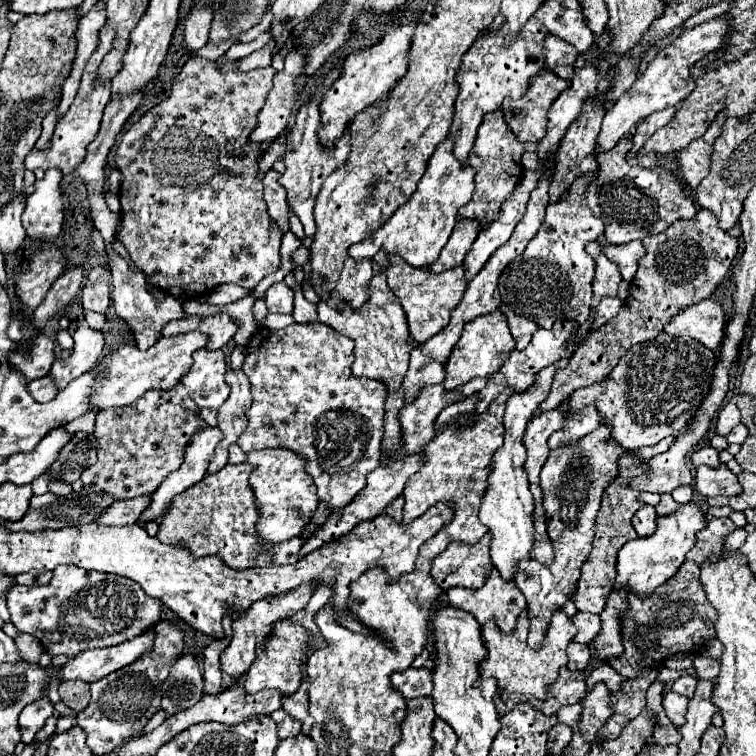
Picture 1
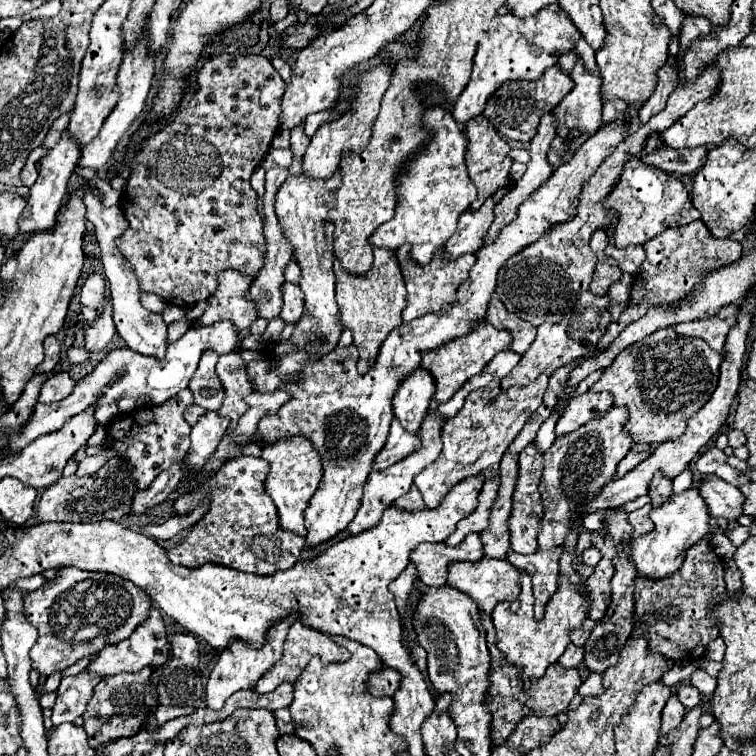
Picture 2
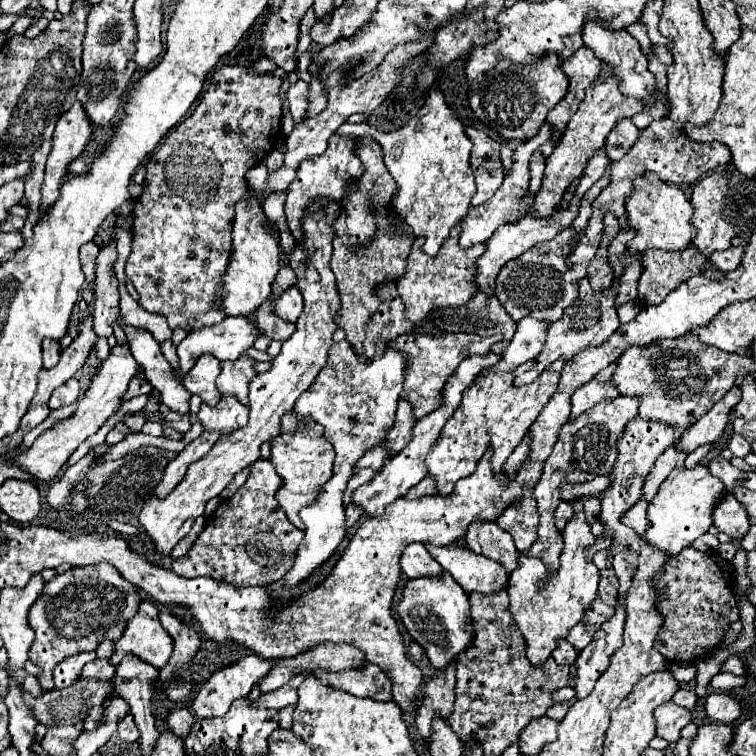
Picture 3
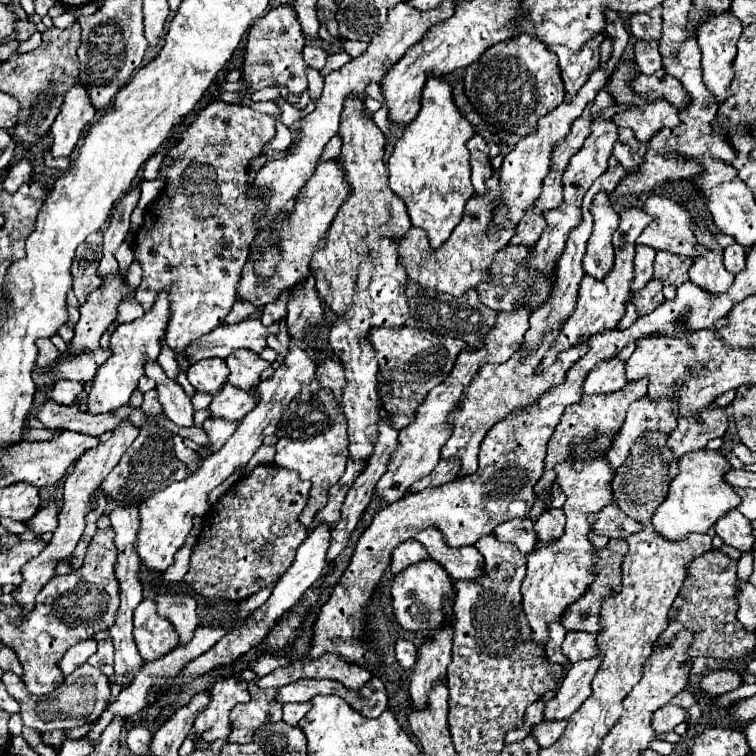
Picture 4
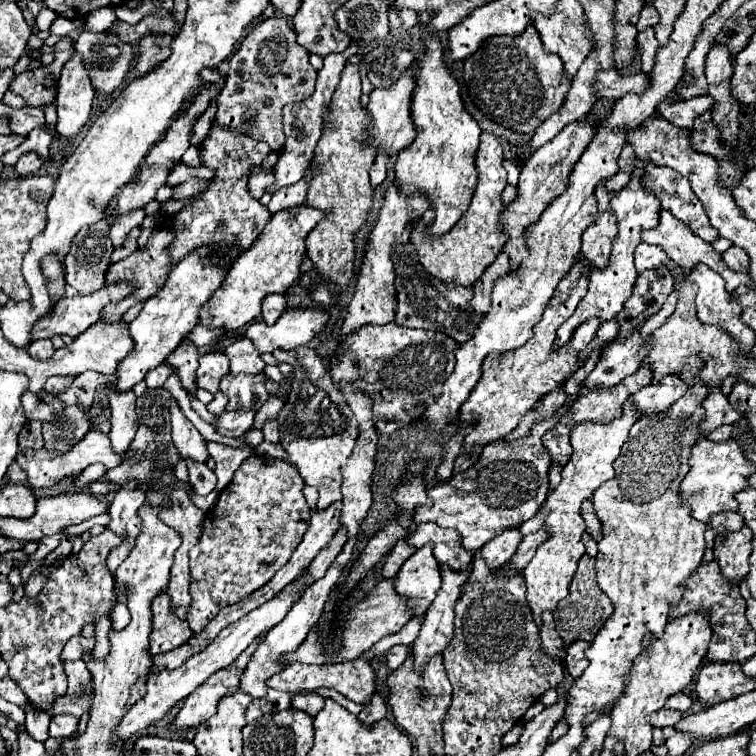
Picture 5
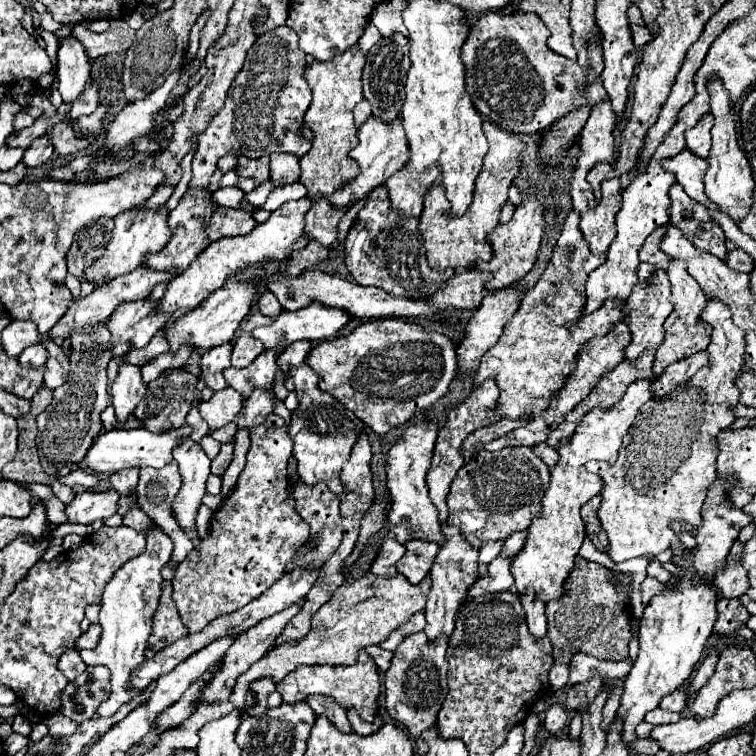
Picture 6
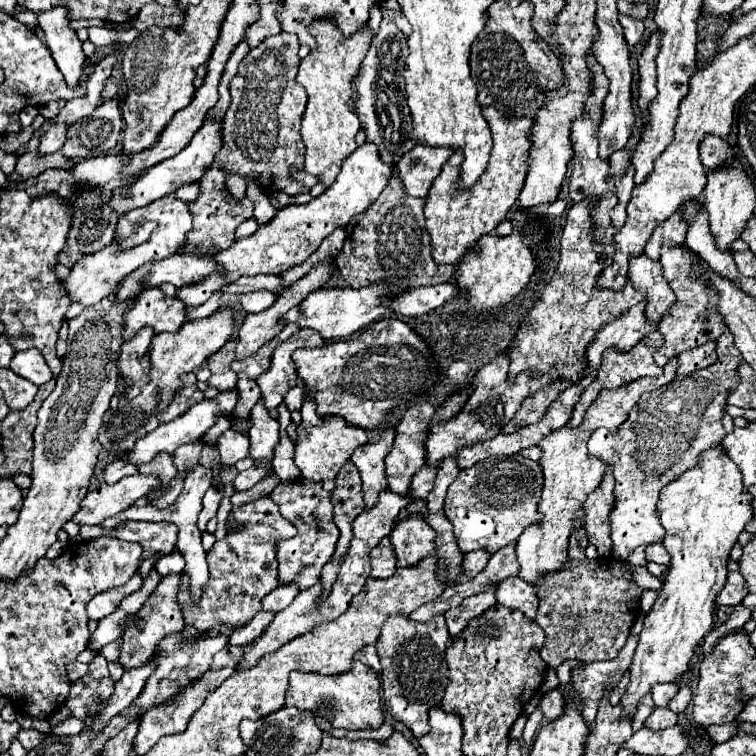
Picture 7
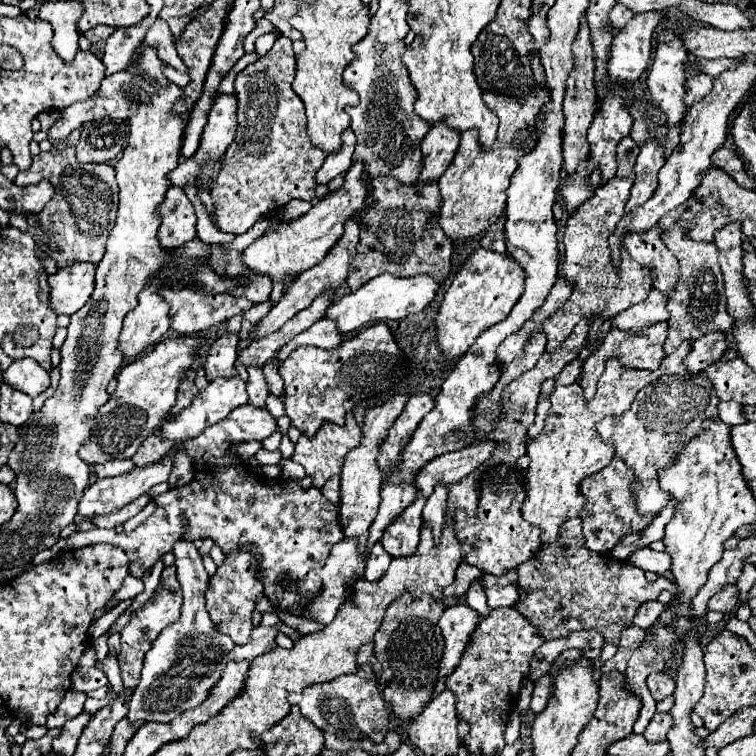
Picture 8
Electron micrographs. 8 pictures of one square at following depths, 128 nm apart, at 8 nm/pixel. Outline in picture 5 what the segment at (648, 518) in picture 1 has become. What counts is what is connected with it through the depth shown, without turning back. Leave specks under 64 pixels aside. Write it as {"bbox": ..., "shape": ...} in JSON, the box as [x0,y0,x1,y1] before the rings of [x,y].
{"bbox":[582,500,602,540],"shape":[[[584,500],[584,504],[582,504],[582,518],[586,520],[588,534],[592,534],[592,538],[594,538],[594,540],[602,540],[600,520],[596,520],[596,514],[592,512],[592,502],[590,502],[590,500]]]}

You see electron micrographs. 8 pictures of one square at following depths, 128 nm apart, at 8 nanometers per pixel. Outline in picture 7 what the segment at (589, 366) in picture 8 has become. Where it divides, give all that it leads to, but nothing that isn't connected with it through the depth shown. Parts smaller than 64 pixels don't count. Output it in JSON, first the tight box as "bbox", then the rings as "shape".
{"bbox":[570,330,664,426],"shape":[[[656,330],[656,332],[652,332],[652,336],[646,336],[644,340],[640,340],[632,350],[628,350],[628,352],[618,352],[618,350],[614,350],[614,348],[608,348],[608,352],[604,352],[604,356],[602,356],[602,364],[600,364],[600,368],[598,368],[598,372],[596,372],[596,378],[594,378],[594,382],[584,390],[584,394],[582,394],[582,398],[580,398],[580,402],[574,406],[574,412],[572,412],[572,418],[570,418],[570,426],[580,426],[582,424],[582,418],[584,418],[584,414],[586,414],[586,410],[588,410],[588,406],[596,400],[596,396],[598,396],[598,392],[602,390],[602,388],[618,388],[618,386],[624,386],[624,384],[628,384],[628,382],[632,382],[632,380],[636,380],[636,378],[642,378],[642,376],[658,376],[660,372],[662,372],[662,368],[654,362],[654,352],[662,346],[662,342],[664,342],[664,338],[662,338],[662,334]]]}

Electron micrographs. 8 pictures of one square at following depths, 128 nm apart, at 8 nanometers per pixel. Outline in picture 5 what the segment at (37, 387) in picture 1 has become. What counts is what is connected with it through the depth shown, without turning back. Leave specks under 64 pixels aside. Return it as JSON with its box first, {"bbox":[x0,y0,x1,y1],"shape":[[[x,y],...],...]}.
{"bbox":[44,376,74,394],"shape":[[[52,376],[52,378],[48,378],[44,390],[58,394],[58,392],[64,392],[72,382],[74,382],[72,376]]]}

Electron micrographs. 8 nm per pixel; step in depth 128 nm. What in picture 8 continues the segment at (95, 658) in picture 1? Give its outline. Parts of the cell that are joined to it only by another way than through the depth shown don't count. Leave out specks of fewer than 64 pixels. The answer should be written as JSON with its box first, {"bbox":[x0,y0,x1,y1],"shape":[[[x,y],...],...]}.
{"bbox":[118,566,182,690],"shape":[[[168,566],[162,572],[162,580],[160,580],[160,586],[154,592],[154,596],[144,606],[140,606],[138,610],[132,612],[130,622],[120,632],[120,646],[122,646],[122,650],[118,654],[118,662],[122,664],[120,666],[122,680],[124,680],[124,686],[128,690],[136,688],[136,684],[140,680],[140,670],[142,670],[142,664],[144,664],[144,654],[150,650],[152,642],[162,632],[162,628],[166,628],[168,624],[178,620],[180,606],[182,606],[182,592],[180,592],[180,582],[176,578],[176,566]]]}

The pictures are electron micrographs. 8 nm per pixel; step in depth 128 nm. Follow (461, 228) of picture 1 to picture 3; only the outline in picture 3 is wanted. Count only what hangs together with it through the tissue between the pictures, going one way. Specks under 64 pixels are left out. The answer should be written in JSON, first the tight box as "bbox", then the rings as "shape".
{"bbox":[460,124,556,248],"shape":[[[542,124],[542,128],[538,130],[538,134],[530,140],[524,140],[516,150],[514,150],[514,164],[510,166],[510,170],[506,172],[504,176],[504,184],[496,190],[496,194],[484,202],[482,206],[478,208],[470,208],[468,216],[462,220],[462,236],[460,236],[460,246],[468,248],[468,246],[474,246],[474,244],[480,244],[480,242],[486,242],[488,238],[492,238],[492,234],[504,226],[504,224],[512,224],[516,222],[518,218],[524,216],[524,212],[530,208],[534,196],[526,196],[528,194],[528,186],[530,186],[530,160],[532,160],[532,154],[534,152],[540,152],[544,158],[548,158],[552,154],[552,150],[556,148],[556,140],[554,140],[554,134],[552,134],[552,124]]]}

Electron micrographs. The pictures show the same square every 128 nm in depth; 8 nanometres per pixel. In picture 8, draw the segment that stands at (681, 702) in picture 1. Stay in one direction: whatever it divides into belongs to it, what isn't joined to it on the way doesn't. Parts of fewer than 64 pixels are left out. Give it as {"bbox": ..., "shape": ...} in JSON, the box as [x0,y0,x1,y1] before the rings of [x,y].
{"bbox":[644,712,672,742],"shape":[[[656,712],[654,718],[650,720],[648,728],[644,730],[644,738],[646,738],[648,742],[664,742],[670,728],[672,728],[672,716],[670,716],[670,714],[660,714],[660,712]]]}

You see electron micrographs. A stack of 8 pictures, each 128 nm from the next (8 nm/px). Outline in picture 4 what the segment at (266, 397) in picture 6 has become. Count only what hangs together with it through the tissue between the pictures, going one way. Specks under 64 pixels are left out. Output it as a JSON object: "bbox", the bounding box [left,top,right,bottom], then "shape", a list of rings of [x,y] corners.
{"bbox":[202,418,240,452],"shape":[[[208,418],[204,424],[202,424],[202,428],[208,432],[208,436],[210,436],[210,446],[206,446],[206,450],[210,450],[210,452],[216,452],[216,450],[220,450],[222,446],[224,446],[224,442],[236,432],[236,428],[238,428],[238,424],[240,422],[230,422],[230,420],[224,420],[224,418]]]}

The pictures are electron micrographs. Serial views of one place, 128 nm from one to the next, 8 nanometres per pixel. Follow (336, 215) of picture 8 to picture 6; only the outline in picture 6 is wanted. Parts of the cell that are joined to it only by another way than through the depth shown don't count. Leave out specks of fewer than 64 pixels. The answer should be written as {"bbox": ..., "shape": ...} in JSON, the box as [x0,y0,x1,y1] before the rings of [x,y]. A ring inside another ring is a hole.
{"bbox":[160,116,410,312],"shape":[[[374,116],[368,118],[368,122],[358,130],[358,138],[360,138],[360,144],[348,154],[352,156],[352,160],[356,160],[360,172],[356,174],[356,178],[352,178],[348,184],[344,184],[342,188],[338,188],[328,200],[334,208],[348,208],[354,206],[356,202],[368,198],[368,194],[382,186],[392,174],[396,174],[410,158],[410,152],[408,152],[408,140],[404,140],[404,130],[402,130],[402,122],[400,120],[394,120],[392,124],[386,124],[382,120],[376,120]],[[314,198],[286,202],[278,210],[274,210],[270,218],[264,224],[256,226],[250,234],[212,242],[176,280],[168,282],[168,290],[160,300],[160,310],[176,312],[178,308],[194,308],[202,304],[214,290],[222,288],[230,280],[230,276],[242,272],[244,268],[266,260],[288,260],[292,252],[306,248],[310,236],[304,232],[304,214],[312,208],[312,204]]]}

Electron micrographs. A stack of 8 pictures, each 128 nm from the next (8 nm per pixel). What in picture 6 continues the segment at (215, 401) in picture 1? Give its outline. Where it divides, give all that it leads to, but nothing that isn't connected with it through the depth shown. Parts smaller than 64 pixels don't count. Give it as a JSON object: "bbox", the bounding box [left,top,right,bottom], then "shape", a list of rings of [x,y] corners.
{"bbox":[200,344,232,392],"shape":[[[222,344],[220,348],[208,350],[200,360],[204,382],[214,392],[224,390],[228,386],[222,372],[230,366],[230,354],[232,354],[232,344]]]}

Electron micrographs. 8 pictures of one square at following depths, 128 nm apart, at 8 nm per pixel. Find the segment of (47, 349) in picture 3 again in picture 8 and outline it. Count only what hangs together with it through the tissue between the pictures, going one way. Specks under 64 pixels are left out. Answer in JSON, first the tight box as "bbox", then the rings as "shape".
{"bbox":[2,360,50,398],"shape":[[[34,360],[12,362],[10,368],[2,376],[8,386],[28,394],[30,398],[40,396],[50,386],[48,372],[44,368],[40,368],[40,364],[36,364]]]}

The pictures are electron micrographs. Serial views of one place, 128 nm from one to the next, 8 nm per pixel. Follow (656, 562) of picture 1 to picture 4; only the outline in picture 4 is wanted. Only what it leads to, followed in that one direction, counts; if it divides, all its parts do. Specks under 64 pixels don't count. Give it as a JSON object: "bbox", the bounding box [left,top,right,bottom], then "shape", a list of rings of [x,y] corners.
{"bbox":[652,450,740,540],"shape":[[[694,450],[680,458],[680,474],[670,484],[668,498],[658,506],[652,524],[668,540],[680,540],[690,532],[706,532],[718,518],[740,504],[740,496],[724,480],[724,472],[732,466],[722,452]]]}

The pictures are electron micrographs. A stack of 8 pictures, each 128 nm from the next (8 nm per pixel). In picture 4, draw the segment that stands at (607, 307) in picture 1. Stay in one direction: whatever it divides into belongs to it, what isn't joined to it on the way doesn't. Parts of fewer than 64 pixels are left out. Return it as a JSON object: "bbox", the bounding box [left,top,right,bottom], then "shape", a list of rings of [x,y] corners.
{"bbox":[632,246,656,292],"shape":[[[636,246],[636,258],[634,258],[634,272],[636,278],[632,282],[632,292],[638,292],[644,288],[648,280],[652,280],[652,264],[654,264],[656,250],[652,246]]]}

